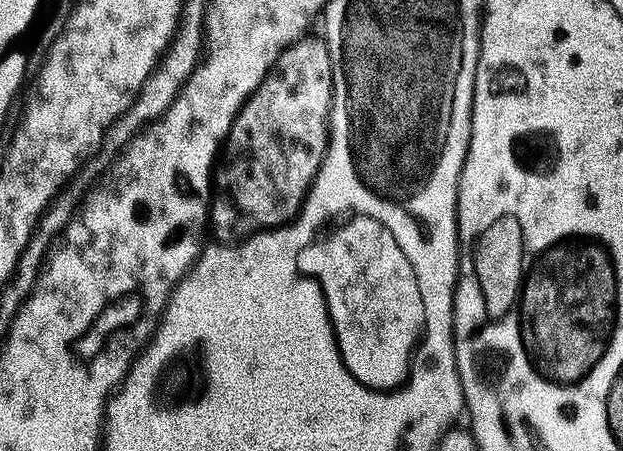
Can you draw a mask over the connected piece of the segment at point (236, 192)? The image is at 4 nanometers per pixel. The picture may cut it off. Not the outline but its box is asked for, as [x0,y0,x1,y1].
[209,35,334,243]

